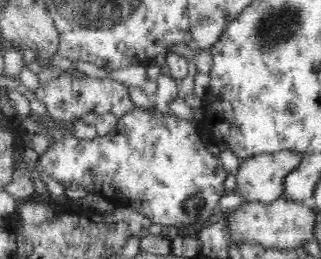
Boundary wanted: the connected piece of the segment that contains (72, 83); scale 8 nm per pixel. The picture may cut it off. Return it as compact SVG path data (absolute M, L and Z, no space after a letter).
M60 75L58 78L39 84L33 91L36 98L42 102L53 120L63 120L73 123L81 116L93 111L96 115L102 113L113 113L117 118L124 117L136 108L136 105L130 98L128 88L121 82L112 78L100 80L95 77L77 78L72 75Z

